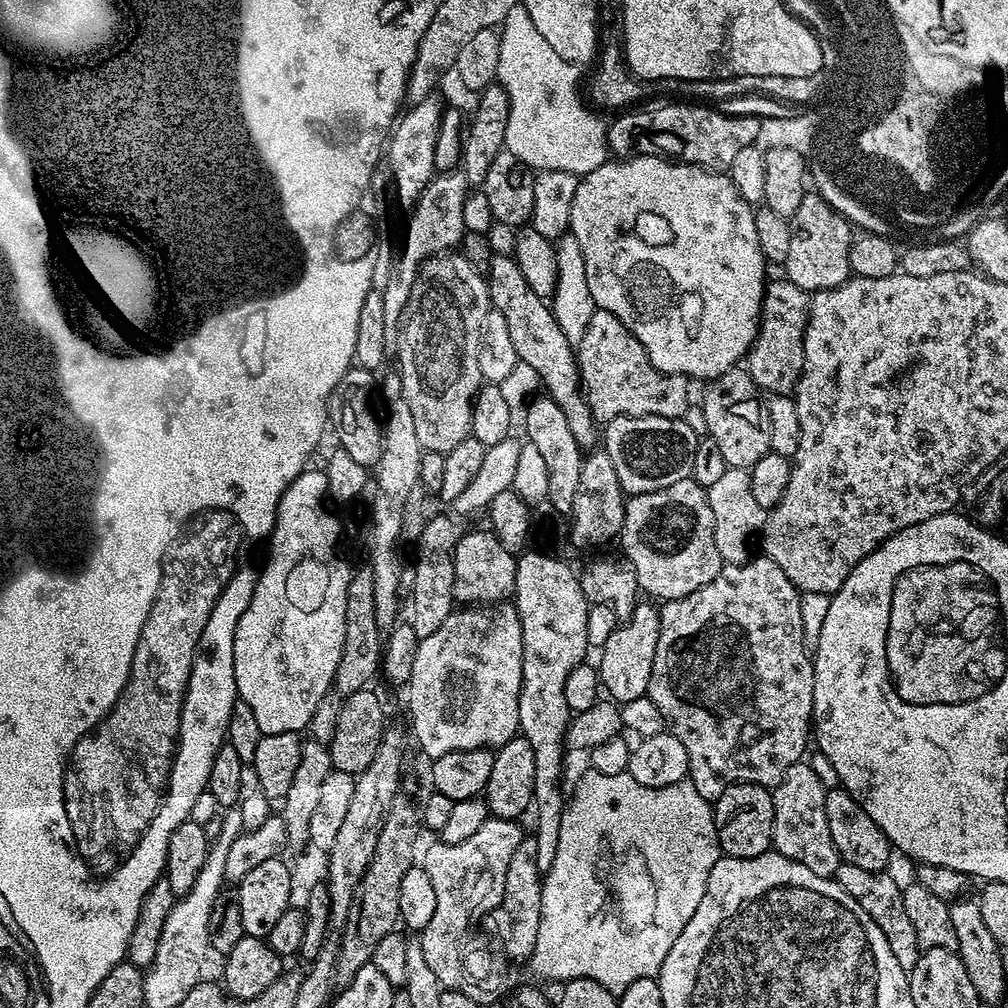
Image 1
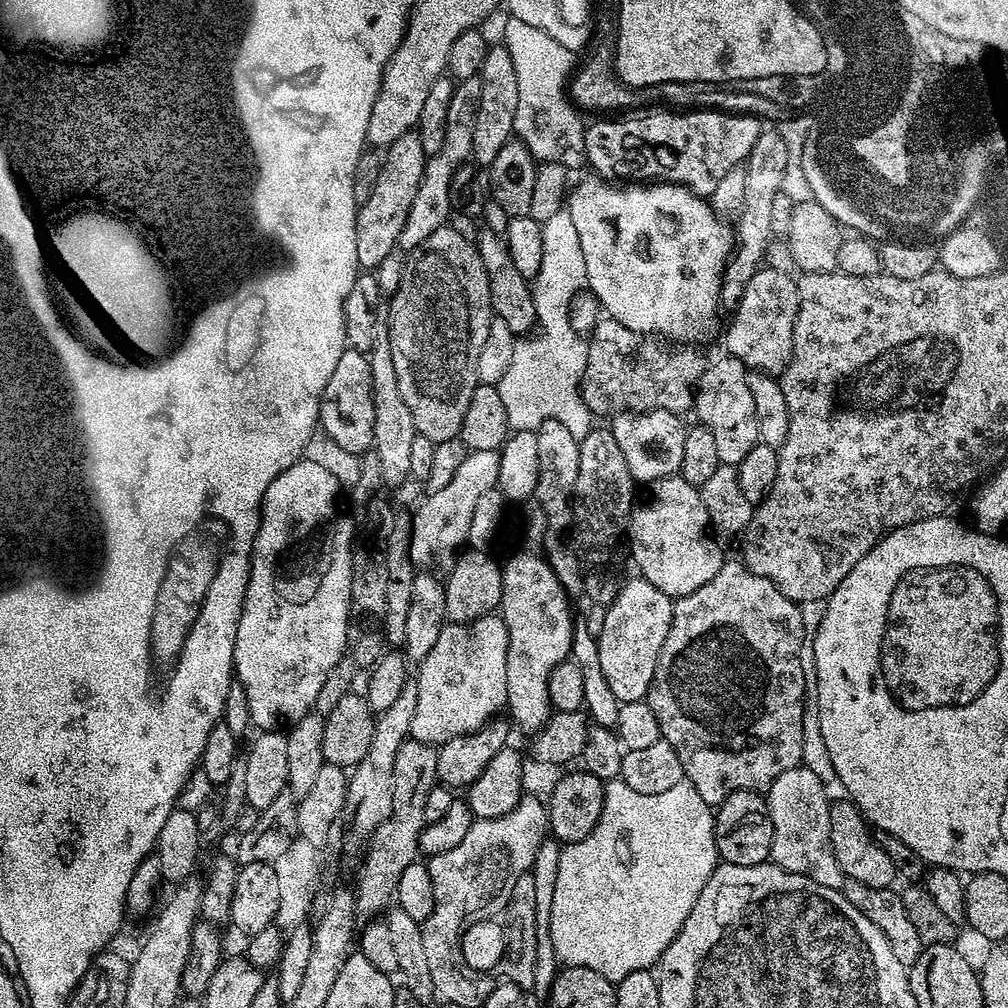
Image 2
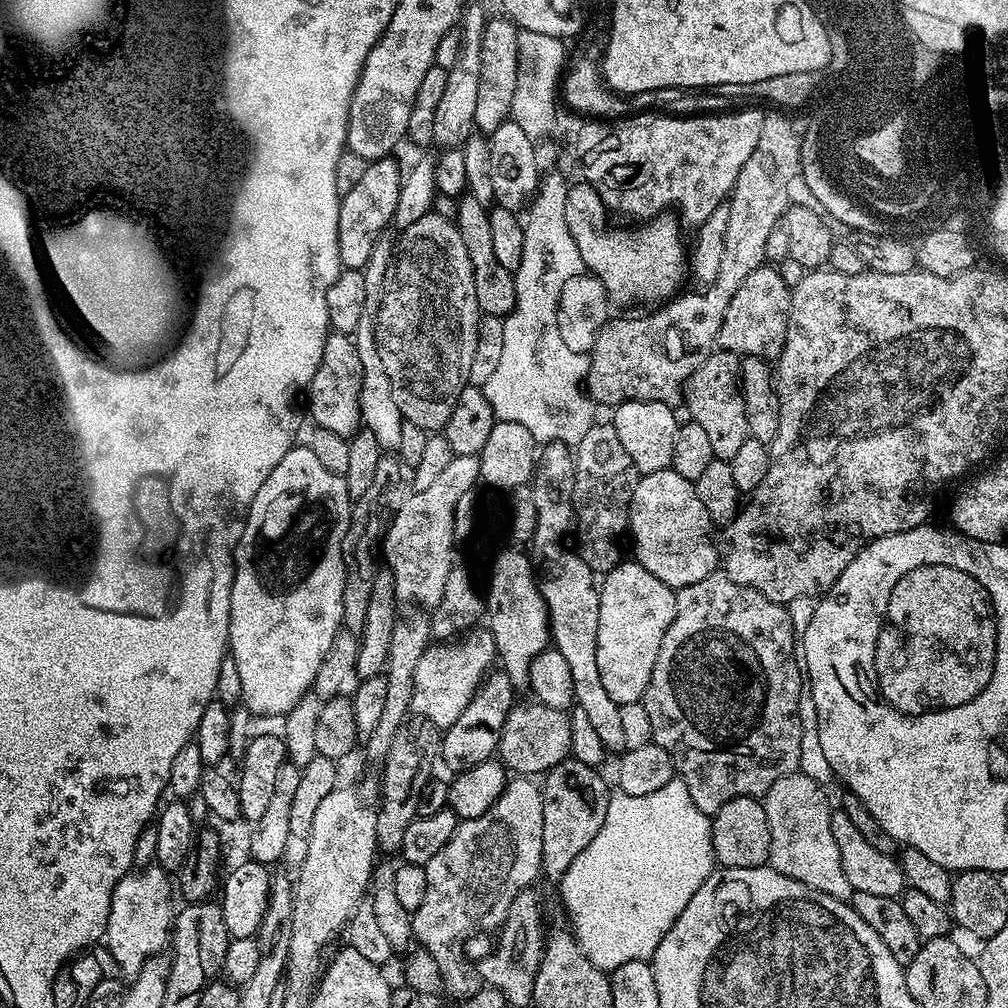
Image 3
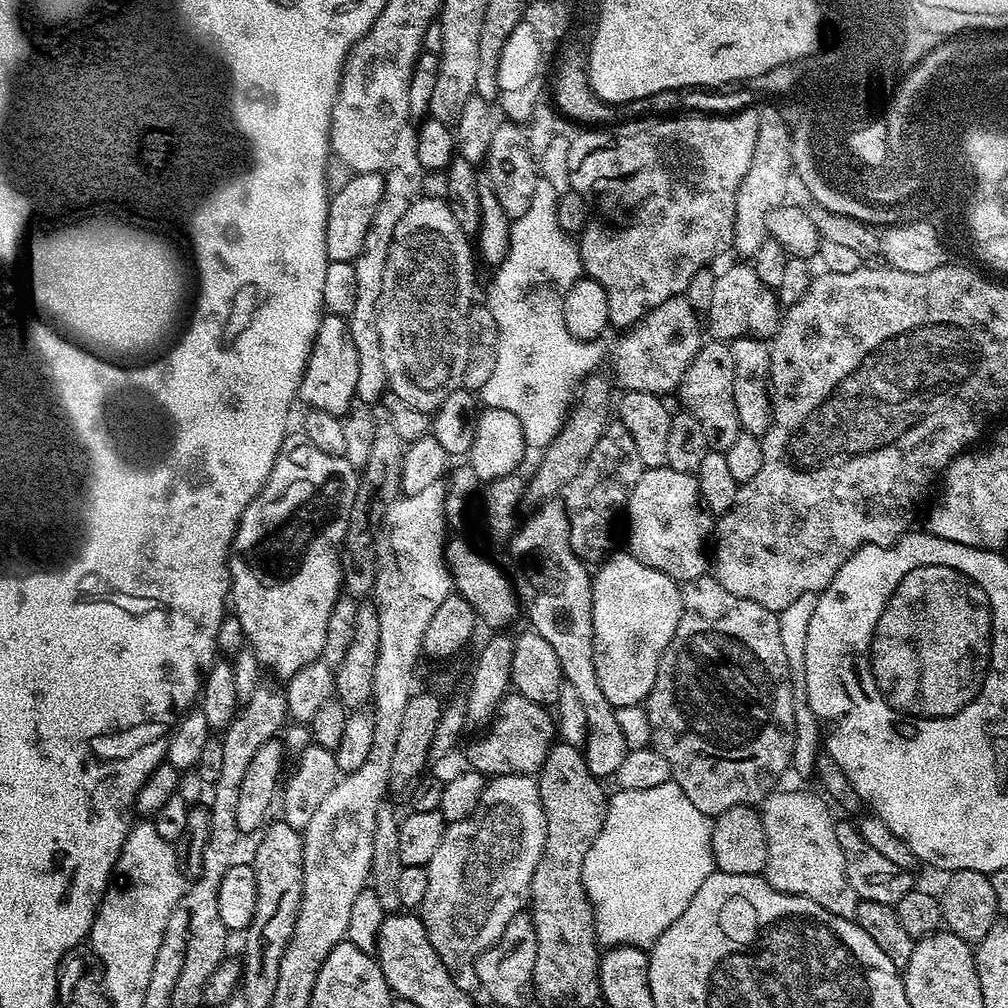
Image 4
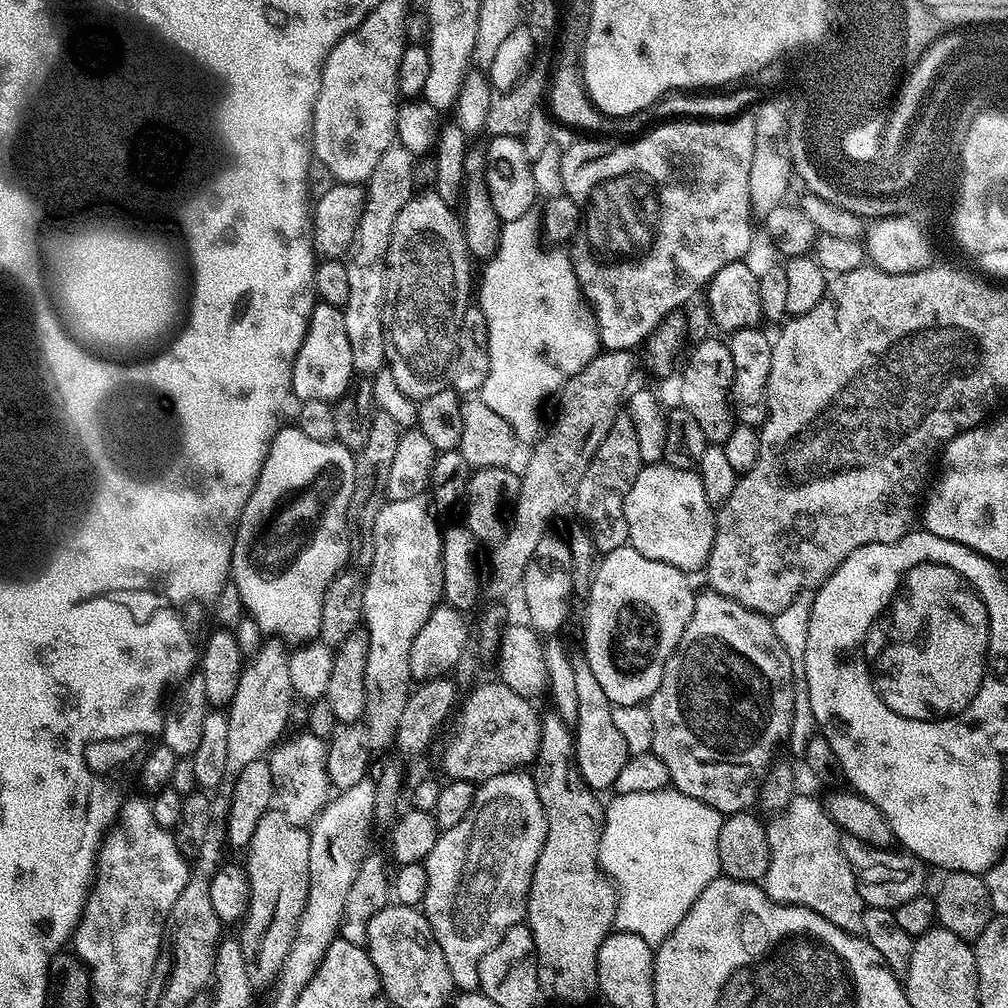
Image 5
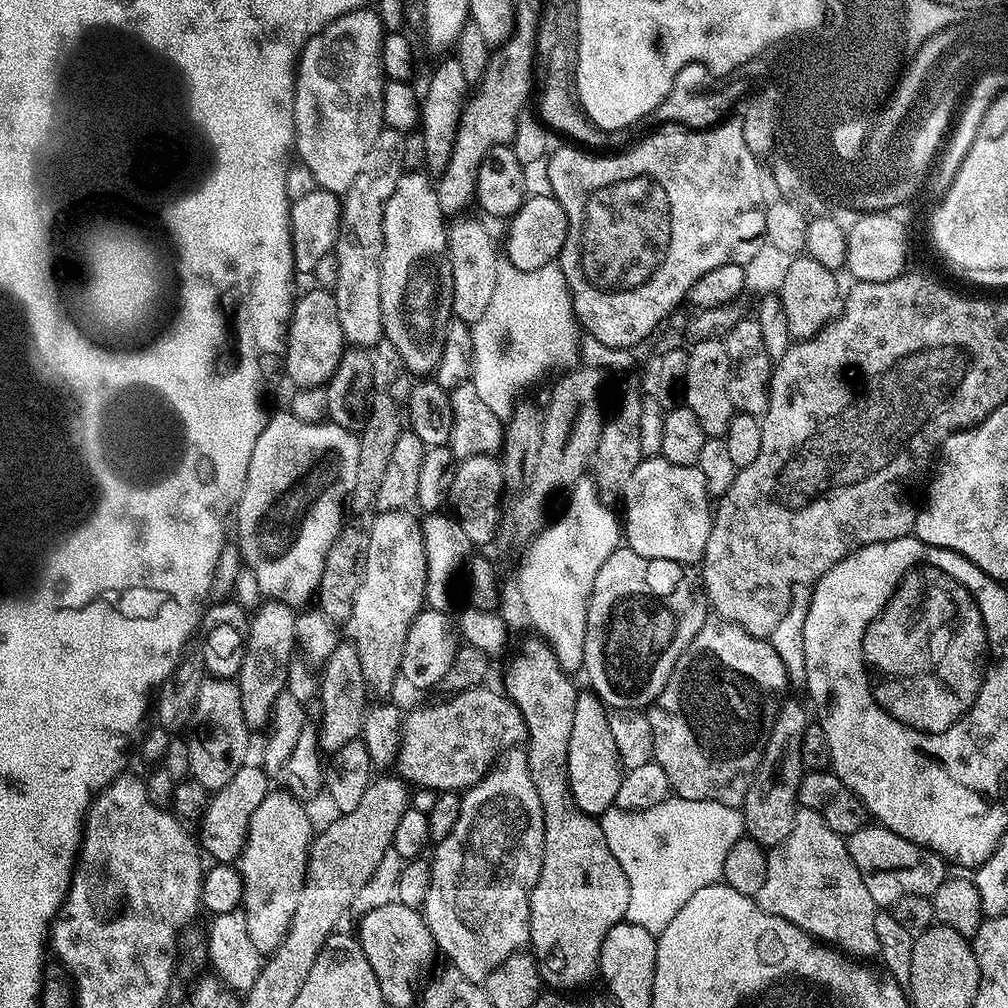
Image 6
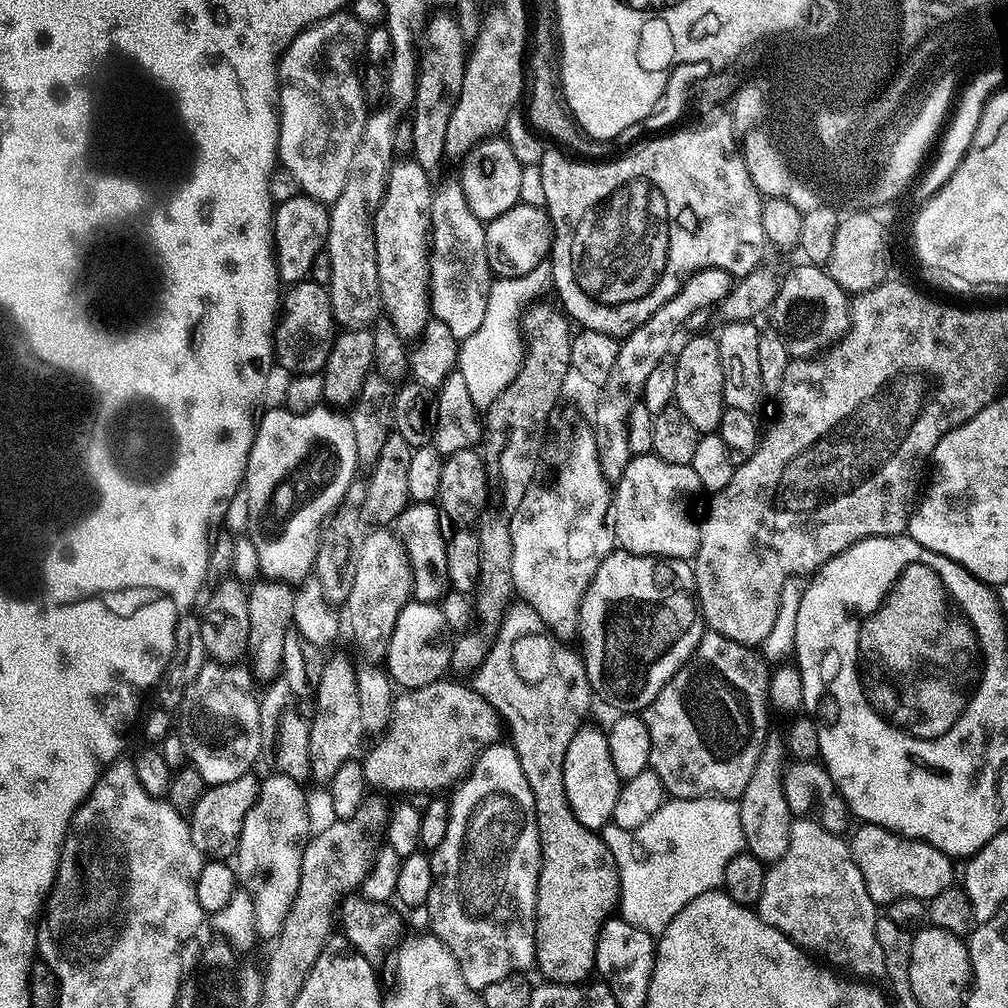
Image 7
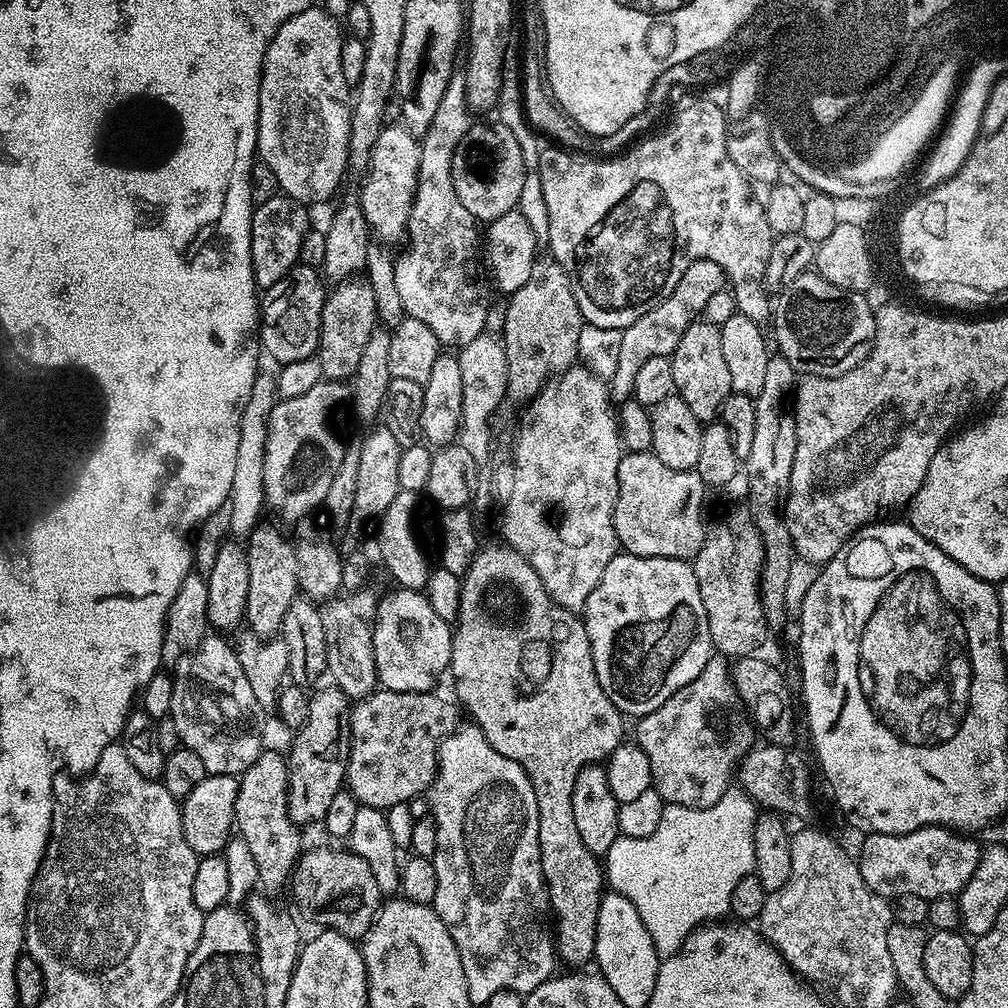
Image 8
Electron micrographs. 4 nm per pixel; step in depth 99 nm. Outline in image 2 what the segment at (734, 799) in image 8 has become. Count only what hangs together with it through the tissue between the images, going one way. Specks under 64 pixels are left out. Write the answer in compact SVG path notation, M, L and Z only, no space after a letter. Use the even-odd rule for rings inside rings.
M619 778L610 780L604 786L604 805L602 806L602 814L598 818L598 822L594 826L594 830L590 830L590 834L586 834L581 840L575 840L572 844L567 845L561 851L560 861L558 862L558 883L554 886L554 906L550 906L550 938L554 942L554 950L556 951L557 961L563 962L565 965L574 968L585 968L586 970L594 970L598 974L602 974L607 980L619 982L622 978L626 978L626 974L634 974L643 968L651 969L653 965L663 956L664 951L670 946L670 942L674 942L674 938L682 930L682 926L686 922L686 918L690 918L690 910L694 910L694 902L698 902L698 894L702 894L702 890L708 885L708 880L712 876L712 871L716 869L718 857L716 855L716 822L714 819L713 809L706 802L702 802L702 794L698 794L698 790L694 790L694 786L689 784L687 780L682 779L678 782L678 786L674 786L671 790L665 790L662 794L638 794L638 790L630 790L630 786L626 786L626 782Z

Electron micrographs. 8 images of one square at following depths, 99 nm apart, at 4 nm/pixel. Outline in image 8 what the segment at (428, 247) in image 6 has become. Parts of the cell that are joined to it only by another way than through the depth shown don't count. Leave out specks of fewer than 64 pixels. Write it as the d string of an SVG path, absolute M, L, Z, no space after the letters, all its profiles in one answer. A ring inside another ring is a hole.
M389 123L381 127L378 142L374 142L374 150L368 159L368 170L362 176L364 185L358 197L369 233L381 244L396 246L399 240L405 239L418 183L419 161L420 140L412 136L403 123Z

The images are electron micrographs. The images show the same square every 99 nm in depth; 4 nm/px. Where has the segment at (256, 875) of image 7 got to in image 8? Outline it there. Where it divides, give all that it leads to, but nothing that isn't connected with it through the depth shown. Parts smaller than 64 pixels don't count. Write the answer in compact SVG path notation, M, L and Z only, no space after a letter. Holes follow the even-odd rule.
M265 750L239 777L239 782L235 827L246 846L250 846L250 854L254 854L259 887L265 893L273 894L291 881L296 861L302 855L301 829L288 813L288 761L281 753L279 756L276 752Z

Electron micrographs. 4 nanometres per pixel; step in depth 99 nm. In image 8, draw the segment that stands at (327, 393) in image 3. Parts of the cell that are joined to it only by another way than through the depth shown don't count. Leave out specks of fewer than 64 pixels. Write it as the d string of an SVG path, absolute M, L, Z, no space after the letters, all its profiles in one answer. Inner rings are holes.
M302 263L295 264L263 293L258 321L258 344L263 351L264 348L268 351L270 359L277 360L277 365L302 362L302 358L316 354L320 345L325 295L326 281L323 275L317 269Z

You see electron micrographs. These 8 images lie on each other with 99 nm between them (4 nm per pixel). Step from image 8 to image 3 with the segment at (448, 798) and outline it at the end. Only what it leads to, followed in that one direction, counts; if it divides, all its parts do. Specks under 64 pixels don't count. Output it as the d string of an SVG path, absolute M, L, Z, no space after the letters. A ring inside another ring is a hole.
M512 778L508 786L490 806L482 818L470 818L459 821L446 846L430 858L428 864L423 865L426 870L426 898L422 898L422 906L412 913L412 934L415 943L423 951L434 958L440 971L440 983L443 991L449 992L457 1002L468 1000L478 994L482 981L470 967L470 960L464 957L464 943L472 936L472 931L480 924L487 908L499 909L515 898L516 893L529 887L532 879L541 875L540 859L542 858L542 788L532 778Z

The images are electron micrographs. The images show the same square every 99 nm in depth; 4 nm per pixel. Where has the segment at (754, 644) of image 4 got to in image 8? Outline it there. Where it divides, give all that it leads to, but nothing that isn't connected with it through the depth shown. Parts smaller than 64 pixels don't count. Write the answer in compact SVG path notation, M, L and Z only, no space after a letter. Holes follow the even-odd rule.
M719 654L708 659L706 666L702 666L702 674L698 674L694 682L686 682L686 686L670 694L670 698L666 698L658 710L639 717L635 724L635 743L640 745L646 758L650 758L652 787L664 799L665 805L677 804L687 808L714 806L722 794L730 791L731 784L728 783L731 780L733 783L740 757L754 746L754 725L751 719L746 718L742 704L737 699L729 661Z

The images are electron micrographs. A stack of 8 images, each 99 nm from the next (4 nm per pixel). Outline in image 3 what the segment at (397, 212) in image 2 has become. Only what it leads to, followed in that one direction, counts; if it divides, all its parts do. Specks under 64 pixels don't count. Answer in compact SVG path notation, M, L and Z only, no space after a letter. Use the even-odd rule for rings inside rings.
M385 158L371 161L365 167L362 179L343 193L338 220L338 252L344 268L363 269L368 263L374 246L389 231L388 223L393 223L403 184L404 176L400 172L399 162L396 158Z

